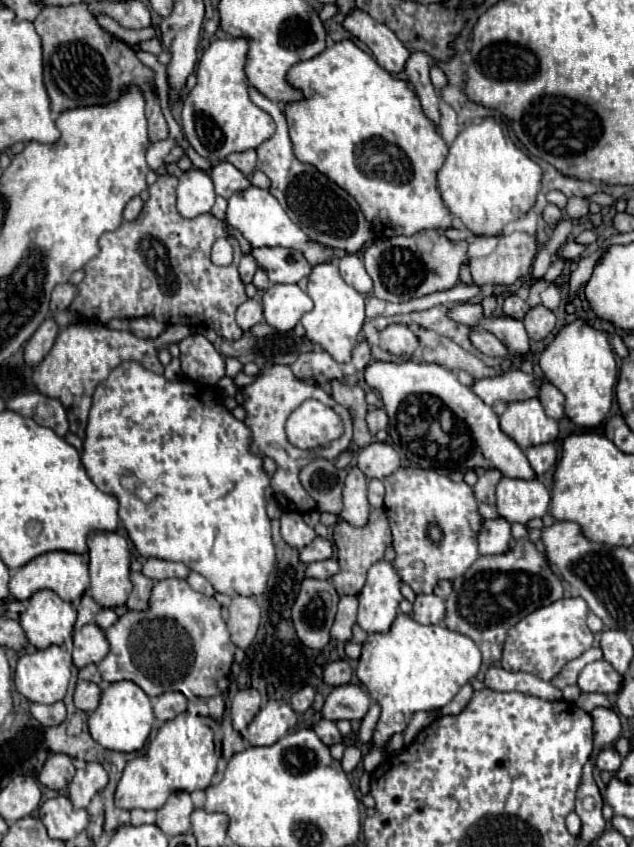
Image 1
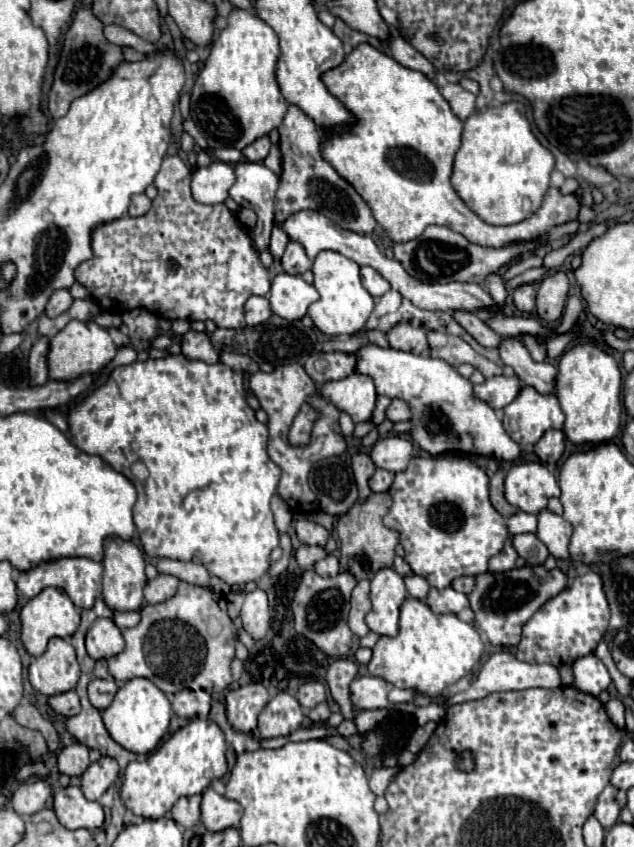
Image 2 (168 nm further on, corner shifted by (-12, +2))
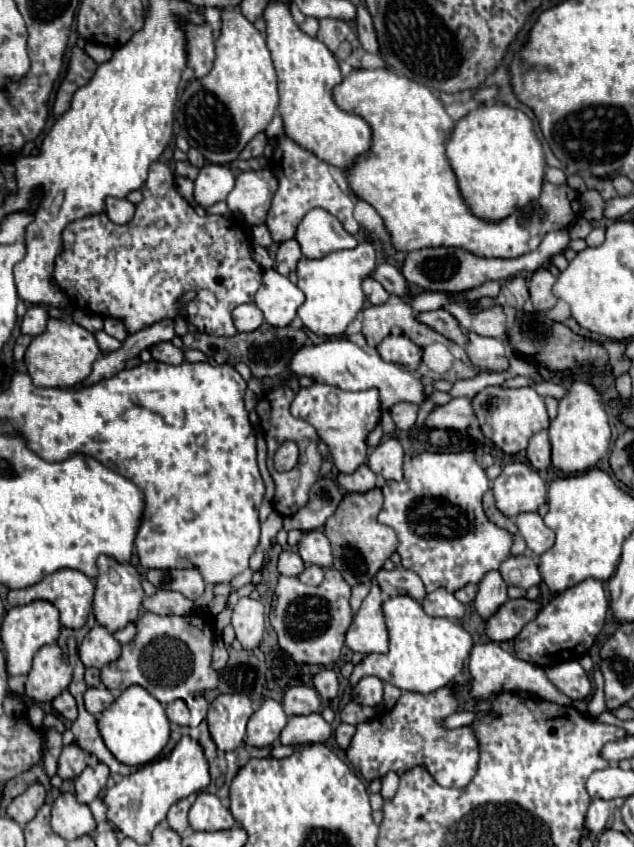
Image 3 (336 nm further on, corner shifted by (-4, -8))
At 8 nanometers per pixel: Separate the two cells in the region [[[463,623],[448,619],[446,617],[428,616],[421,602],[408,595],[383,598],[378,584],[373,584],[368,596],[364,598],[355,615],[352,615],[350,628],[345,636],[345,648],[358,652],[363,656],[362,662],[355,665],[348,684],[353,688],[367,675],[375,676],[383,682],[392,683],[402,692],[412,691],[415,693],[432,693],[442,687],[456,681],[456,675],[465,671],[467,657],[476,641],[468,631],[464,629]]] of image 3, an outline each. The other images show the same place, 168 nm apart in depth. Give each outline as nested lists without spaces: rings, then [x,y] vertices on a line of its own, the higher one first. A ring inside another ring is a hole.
[[[373,584],[355,615],[345,636],[345,648],[362,656],[389,651],[389,635],[382,613],[383,596]]]
[[[408,595],[385,598],[382,603],[382,613],[389,635],[389,651],[383,654],[372,653],[363,656],[362,662],[359,665],[355,665],[351,673],[352,675],[349,677],[349,687],[355,687],[362,677],[370,675],[378,677],[383,682],[392,683],[392,685],[400,688],[402,692],[412,691],[427,694],[449,685],[450,682],[456,681],[457,678],[454,677],[462,669],[463,672],[465,671],[467,657],[469,657],[472,646],[475,645],[476,641],[464,629],[462,622],[446,617],[428,616],[424,612],[421,602]]]

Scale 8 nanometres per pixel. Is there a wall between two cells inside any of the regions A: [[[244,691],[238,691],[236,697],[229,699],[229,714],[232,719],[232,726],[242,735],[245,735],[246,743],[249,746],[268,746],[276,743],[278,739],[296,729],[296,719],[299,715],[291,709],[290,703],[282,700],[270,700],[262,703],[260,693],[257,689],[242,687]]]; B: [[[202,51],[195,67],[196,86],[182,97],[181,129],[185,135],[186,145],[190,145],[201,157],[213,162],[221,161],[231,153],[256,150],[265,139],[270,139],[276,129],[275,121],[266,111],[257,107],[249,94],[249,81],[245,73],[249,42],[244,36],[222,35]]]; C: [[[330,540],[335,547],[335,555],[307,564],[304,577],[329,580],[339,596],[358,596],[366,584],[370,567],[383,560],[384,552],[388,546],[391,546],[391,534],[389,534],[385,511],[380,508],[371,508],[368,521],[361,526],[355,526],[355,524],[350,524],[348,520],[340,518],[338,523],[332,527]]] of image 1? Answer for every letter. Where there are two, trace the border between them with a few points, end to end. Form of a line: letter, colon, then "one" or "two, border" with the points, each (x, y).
A: two, border (262, 703), (247, 725), (245, 735)
B: one
C: two, border (335, 554), (339, 568), (330, 580)

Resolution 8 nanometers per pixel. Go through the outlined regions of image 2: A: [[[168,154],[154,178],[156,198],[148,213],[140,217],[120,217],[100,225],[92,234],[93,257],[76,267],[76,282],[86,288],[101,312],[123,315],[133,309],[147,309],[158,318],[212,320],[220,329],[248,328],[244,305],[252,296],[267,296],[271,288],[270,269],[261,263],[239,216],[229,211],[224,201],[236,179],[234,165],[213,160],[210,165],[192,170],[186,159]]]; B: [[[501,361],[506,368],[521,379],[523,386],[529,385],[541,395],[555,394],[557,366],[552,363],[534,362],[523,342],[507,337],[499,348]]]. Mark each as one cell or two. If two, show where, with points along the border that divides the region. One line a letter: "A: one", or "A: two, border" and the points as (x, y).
A: two, border (193, 170), (190, 178), (191, 196), (204, 204), (223, 204)
B: one

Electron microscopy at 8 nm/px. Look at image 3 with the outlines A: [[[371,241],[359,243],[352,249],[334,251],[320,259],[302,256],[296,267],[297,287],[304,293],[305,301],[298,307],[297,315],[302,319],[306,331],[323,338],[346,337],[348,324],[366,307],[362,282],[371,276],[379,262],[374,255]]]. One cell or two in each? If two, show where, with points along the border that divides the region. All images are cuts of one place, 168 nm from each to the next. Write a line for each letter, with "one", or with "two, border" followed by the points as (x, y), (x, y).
A: one

